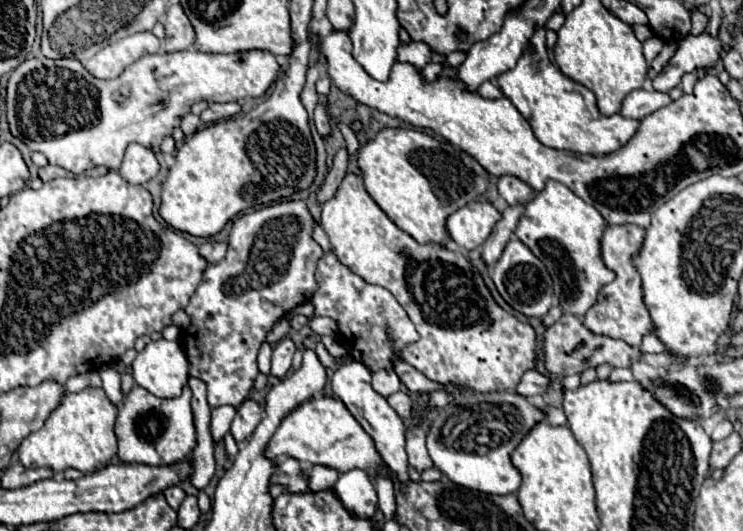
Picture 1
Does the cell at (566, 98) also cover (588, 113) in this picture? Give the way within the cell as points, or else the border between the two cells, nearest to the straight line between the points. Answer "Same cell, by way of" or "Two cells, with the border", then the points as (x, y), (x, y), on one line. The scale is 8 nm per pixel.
Same cell, by way of (575, 109)

